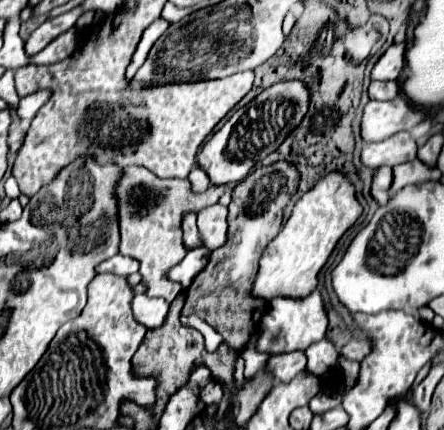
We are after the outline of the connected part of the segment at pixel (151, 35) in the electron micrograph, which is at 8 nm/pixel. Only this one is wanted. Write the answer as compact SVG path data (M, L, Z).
M160 17L146 28L142 34L140 42L138 43L131 63L126 70L127 80L133 78L137 70L145 62L153 44L167 31L169 25L169 22Z

